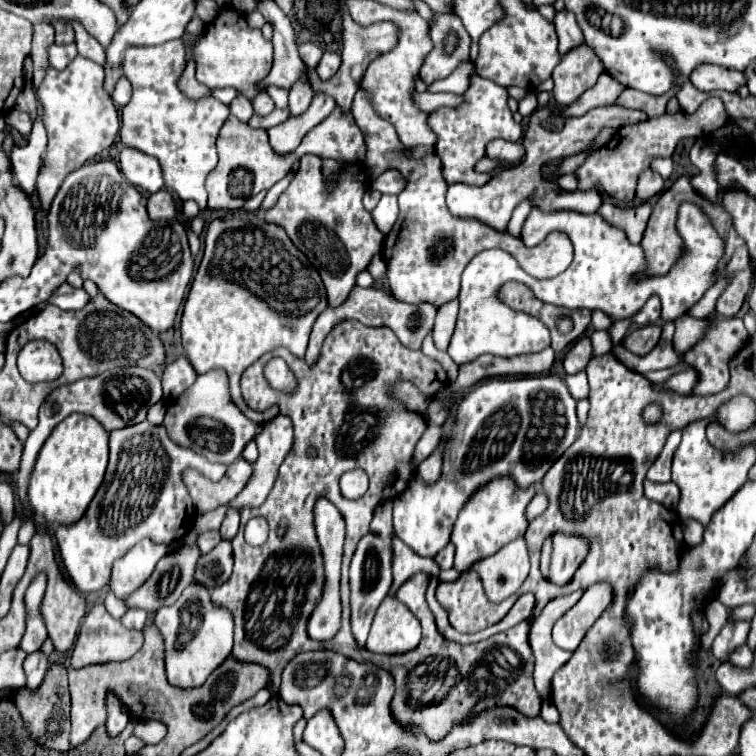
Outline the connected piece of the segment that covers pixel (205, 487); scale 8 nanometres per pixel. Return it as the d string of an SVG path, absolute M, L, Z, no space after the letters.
M238 458L232 466L228 466L220 482L206 480L198 470L184 472L184 484L188 488L188 494L192 496L198 514L224 506L226 502L232 502L232 498L240 494L248 478L250 478L250 462L246 462L244 458Z

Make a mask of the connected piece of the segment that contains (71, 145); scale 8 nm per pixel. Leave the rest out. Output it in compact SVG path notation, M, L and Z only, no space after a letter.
M76 56L64 70L56 70L52 66L48 66L46 70L46 76L38 88L38 98L44 108L42 122L48 134L48 146L42 158L36 188L40 208L44 212L50 210L52 198L56 196L56 190L62 186L64 178L110 148L120 130L118 112L112 98L104 92L102 82L104 68L82 56Z

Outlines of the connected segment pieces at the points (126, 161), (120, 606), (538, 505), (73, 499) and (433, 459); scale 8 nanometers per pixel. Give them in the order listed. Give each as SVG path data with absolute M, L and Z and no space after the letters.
M122 148L120 152L120 170L132 182L132 186L154 194L164 188L164 178L162 170L156 158L140 154L138 150L132 148Z
M112 592L106 596L104 606L106 606L106 610L108 610L108 614L110 614L112 618L120 618L120 616L126 612L124 602L122 602L122 600L116 600L116 596L114 596Z
M538 490L534 494L534 498L530 500L530 504L528 504L528 510L526 510L528 522L532 522L534 518L538 518L546 508L548 508L548 498L546 498L546 494L542 490Z
M70 414L46 438L34 472L30 476L28 498L34 512L42 512L48 522L74 524L82 518L88 502L94 498L108 464L108 432L96 418L86 414Z
M442 444L418 466L420 476L426 482L436 482L438 476L440 476L440 470L442 470Z

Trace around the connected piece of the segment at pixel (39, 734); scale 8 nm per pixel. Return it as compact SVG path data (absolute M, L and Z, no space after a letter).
M52 664L42 686L36 692L28 692L24 688L16 690L14 694L14 704L26 724L26 730L30 738L44 746L44 748L54 748L60 754L66 754L70 746L70 694L68 694L68 678L66 678L66 668L62 664Z

